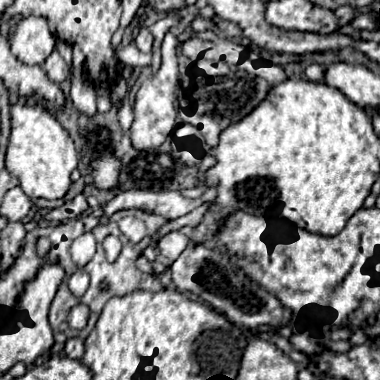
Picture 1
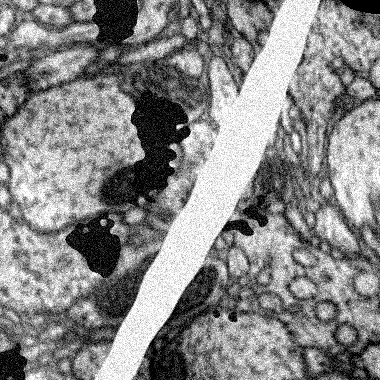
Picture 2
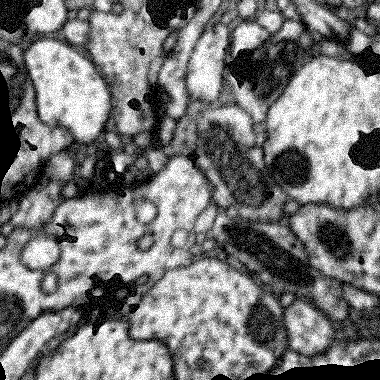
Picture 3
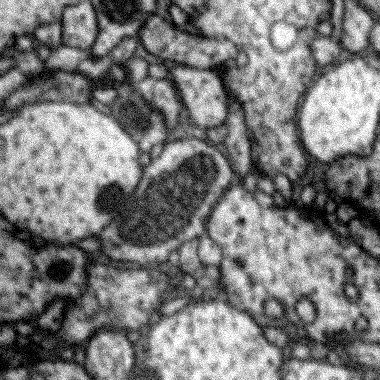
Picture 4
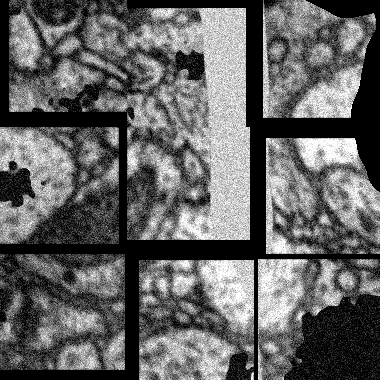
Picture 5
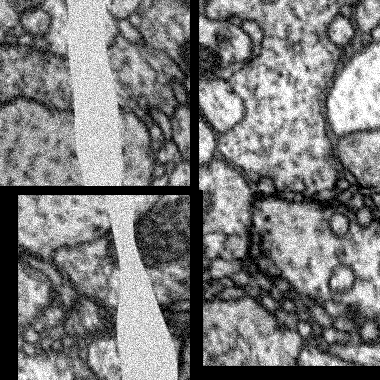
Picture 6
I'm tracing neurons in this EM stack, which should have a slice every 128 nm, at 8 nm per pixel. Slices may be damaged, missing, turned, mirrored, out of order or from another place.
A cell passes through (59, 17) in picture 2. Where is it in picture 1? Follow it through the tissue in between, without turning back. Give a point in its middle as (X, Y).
(344, 14)

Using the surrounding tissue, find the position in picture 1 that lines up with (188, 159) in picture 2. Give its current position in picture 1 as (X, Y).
(202, 168)

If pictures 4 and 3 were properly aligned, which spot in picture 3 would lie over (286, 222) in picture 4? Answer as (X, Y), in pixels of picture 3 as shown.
(134, 203)

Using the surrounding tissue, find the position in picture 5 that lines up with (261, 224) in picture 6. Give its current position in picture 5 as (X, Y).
(215, 264)

